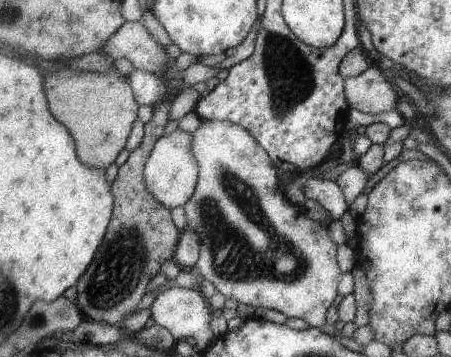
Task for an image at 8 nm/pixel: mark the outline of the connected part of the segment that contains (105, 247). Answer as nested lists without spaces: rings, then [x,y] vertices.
[[[174,59],[168,62],[160,78],[170,88],[170,96],[166,100],[156,102],[152,118],[145,123],[144,140],[136,150],[130,153],[126,162],[119,166],[112,186],[115,199],[114,222],[109,222],[110,230],[106,231],[106,242],[102,242],[102,250],[97,250],[98,258],[94,258],[77,285],[78,304],[86,318],[92,321],[120,326],[124,318],[130,316],[148,292],[146,287],[150,283],[150,278],[158,272],[160,264],[172,258],[172,252],[176,248],[178,228],[174,226],[166,206],[157,201],[145,182],[145,166],[149,162],[149,157],[152,156],[153,149],[156,148],[157,141],[162,136],[162,130],[164,130],[162,126],[166,126],[168,122],[170,98],[176,99],[183,83],[181,72],[178,72]]]

